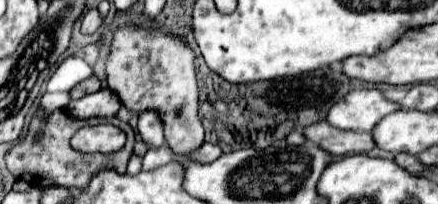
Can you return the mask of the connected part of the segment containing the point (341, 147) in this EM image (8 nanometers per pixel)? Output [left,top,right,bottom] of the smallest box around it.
[303,121,375,157]

